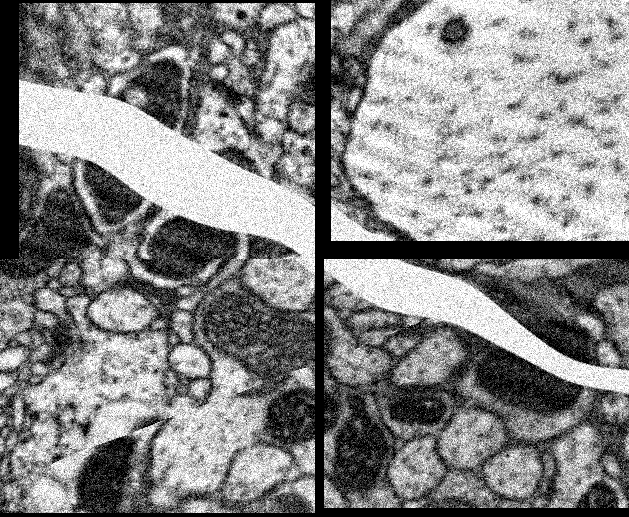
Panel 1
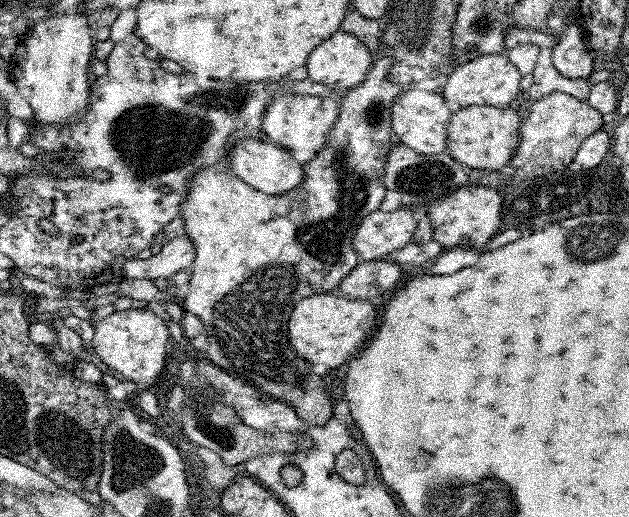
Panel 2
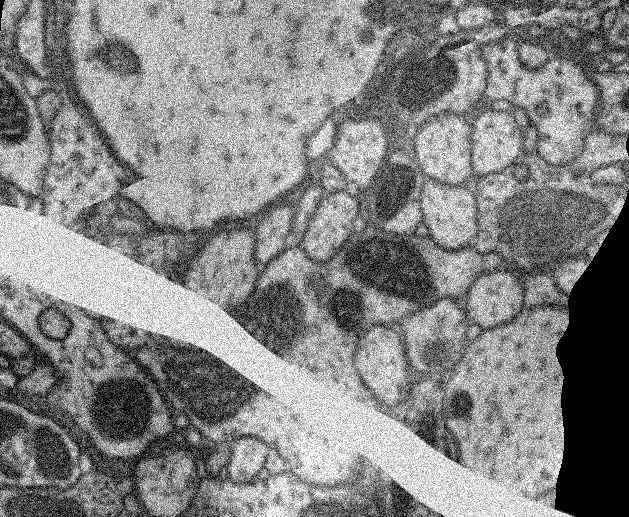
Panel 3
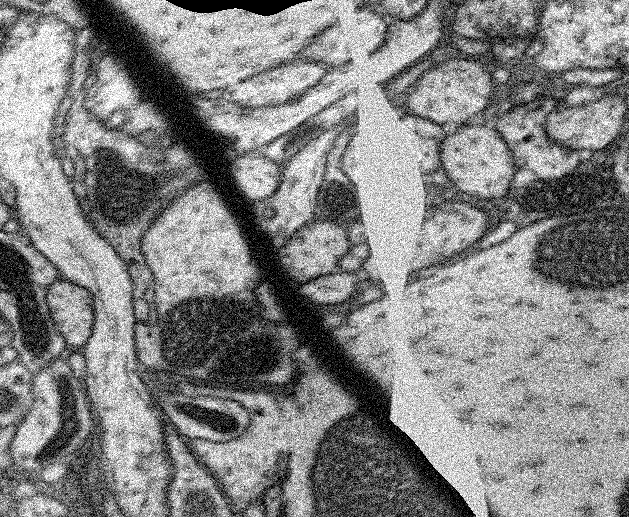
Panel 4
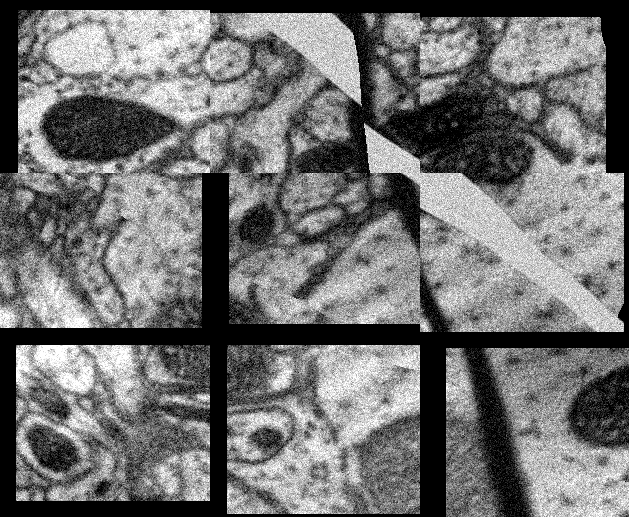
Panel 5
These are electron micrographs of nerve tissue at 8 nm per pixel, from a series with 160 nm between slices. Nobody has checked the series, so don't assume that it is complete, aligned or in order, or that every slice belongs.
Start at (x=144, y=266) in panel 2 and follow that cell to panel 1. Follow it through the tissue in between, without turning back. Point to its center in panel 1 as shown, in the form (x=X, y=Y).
(x=189, y=359)

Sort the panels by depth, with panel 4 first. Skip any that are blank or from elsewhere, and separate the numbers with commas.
4, 5, 2, 3, 1

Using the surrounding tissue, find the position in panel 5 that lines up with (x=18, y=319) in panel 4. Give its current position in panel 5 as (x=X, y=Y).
(x=27, y=381)

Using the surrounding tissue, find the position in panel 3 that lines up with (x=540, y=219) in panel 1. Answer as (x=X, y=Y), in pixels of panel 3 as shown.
(x=338, y=86)

